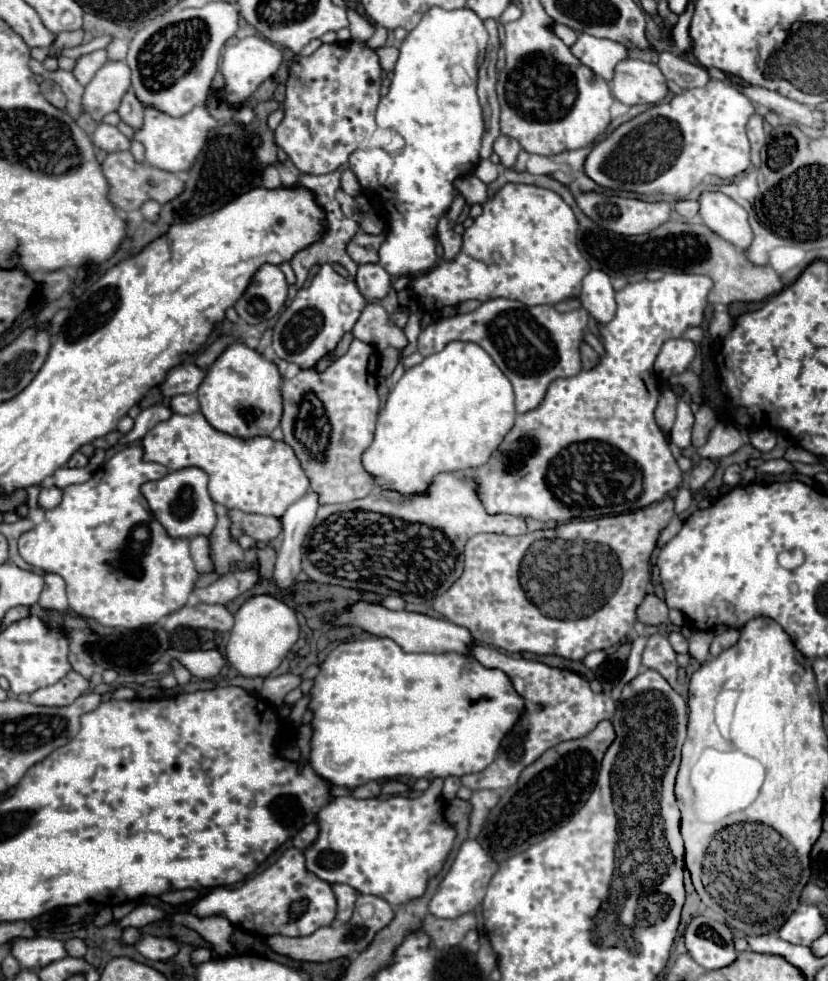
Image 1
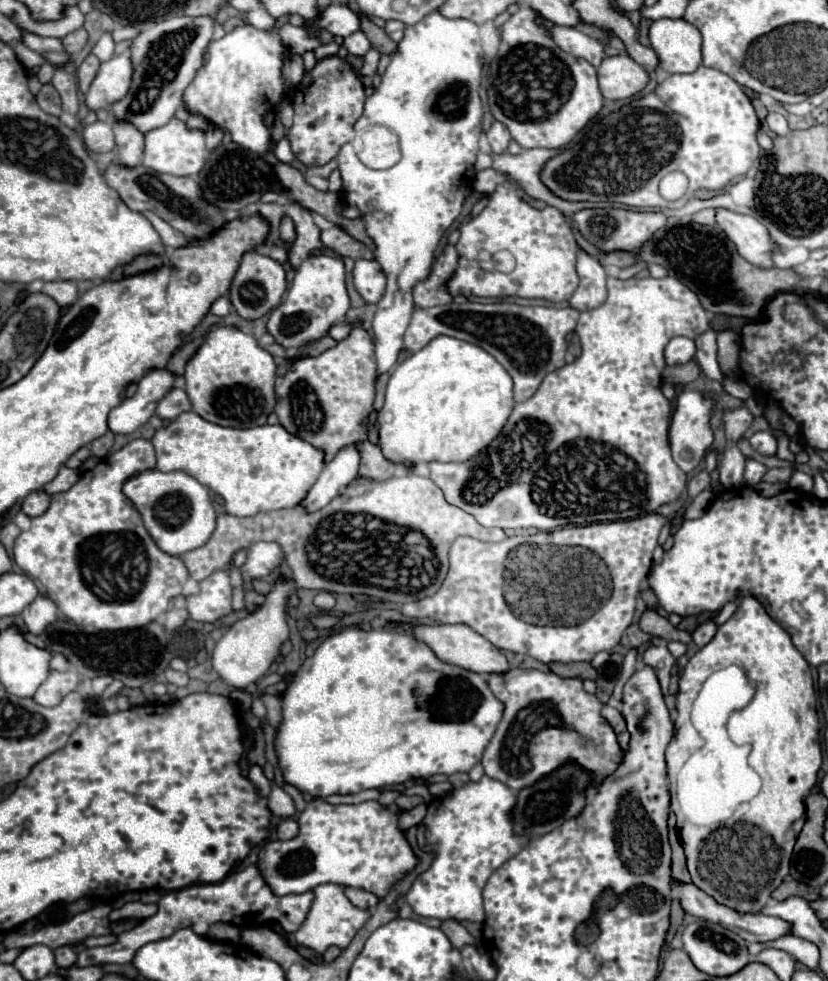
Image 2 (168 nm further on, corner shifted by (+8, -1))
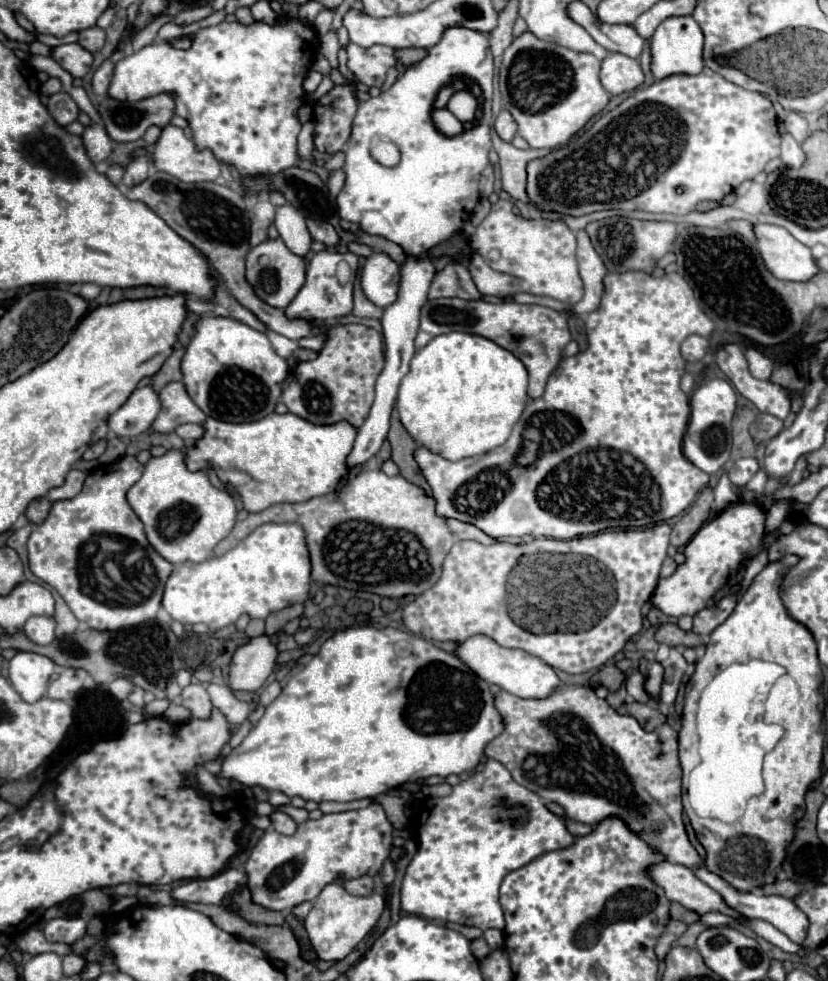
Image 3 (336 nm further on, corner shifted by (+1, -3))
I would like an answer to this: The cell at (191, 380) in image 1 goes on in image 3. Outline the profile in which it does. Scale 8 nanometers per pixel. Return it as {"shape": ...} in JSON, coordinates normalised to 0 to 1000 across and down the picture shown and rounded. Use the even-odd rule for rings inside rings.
{"shape":[[[182,393],[165,396],[156,408],[132,426],[132,436],[146,444],[168,444],[187,430],[192,422],[192,402]]]}

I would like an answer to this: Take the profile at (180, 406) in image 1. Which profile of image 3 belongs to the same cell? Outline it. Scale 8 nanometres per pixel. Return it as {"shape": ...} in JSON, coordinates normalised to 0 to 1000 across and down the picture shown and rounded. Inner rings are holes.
{"shape":[[[219,389],[202,391],[192,400],[192,406],[194,406],[194,420],[185,432],[190,440],[209,440],[216,432],[223,430],[245,432],[250,428],[245,418],[226,404],[226,398]]]}

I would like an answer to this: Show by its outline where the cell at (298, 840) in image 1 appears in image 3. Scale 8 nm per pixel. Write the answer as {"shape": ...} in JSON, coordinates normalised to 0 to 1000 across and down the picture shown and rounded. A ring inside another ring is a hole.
{"shape":[[[327,828],[327,838],[330,838],[330,846],[335,846],[337,850],[344,850],[344,852],[351,852],[359,844],[359,840],[342,828]]]}

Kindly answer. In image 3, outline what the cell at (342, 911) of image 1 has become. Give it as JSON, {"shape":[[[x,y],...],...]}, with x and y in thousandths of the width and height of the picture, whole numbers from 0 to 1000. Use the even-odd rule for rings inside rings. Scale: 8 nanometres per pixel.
{"shape":[[[395,901],[383,917],[378,919],[376,930],[368,936],[368,948],[373,958],[388,979],[414,979],[455,942],[465,924],[465,915],[450,909],[443,915],[424,913],[412,901]]]}

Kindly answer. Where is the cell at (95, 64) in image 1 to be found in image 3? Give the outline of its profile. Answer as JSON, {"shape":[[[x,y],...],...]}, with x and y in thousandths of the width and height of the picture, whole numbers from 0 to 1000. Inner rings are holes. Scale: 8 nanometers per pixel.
{"shape":[[[124,61],[124,65],[115,71],[110,86],[112,86],[112,94],[117,98],[129,96],[129,90],[132,90],[132,84],[134,84],[134,77],[136,77],[136,69],[139,69],[139,65],[134,61]]]}

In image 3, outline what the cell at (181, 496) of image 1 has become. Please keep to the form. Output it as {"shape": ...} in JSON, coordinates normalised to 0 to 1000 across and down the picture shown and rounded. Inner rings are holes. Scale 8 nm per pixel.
{"shape":[[[216,459],[182,465],[170,489],[153,502],[153,510],[175,534],[182,557],[207,575],[250,571],[257,559],[279,542],[286,526],[284,510],[274,502],[257,497],[248,481],[228,481]]]}

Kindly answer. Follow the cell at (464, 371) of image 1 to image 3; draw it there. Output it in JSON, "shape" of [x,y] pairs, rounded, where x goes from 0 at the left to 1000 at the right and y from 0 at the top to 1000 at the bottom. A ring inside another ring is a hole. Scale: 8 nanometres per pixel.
{"shape":[[[542,338],[525,343],[513,355],[501,359],[496,377],[482,391],[479,420],[487,436],[504,453],[530,461],[540,469],[559,469],[605,455],[615,446],[636,408],[636,377],[627,365],[588,345]]]}

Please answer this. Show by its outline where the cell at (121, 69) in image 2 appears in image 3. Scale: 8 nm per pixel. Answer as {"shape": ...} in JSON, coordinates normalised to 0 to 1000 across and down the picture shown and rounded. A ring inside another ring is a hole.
{"shape":[[[339,20],[332,27],[322,27],[322,24],[315,24],[315,22],[306,22],[301,27],[291,27],[289,22],[267,22],[262,27],[252,27],[252,29],[245,29],[245,31],[236,33],[233,35],[233,45],[231,45],[228,51],[211,51],[209,47],[204,47],[202,43],[194,41],[194,43],[187,43],[182,47],[170,49],[168,53],[161,53],[161,55],[151,57],[149,61],[144,61],[139,65],[136,82],[132,86],[129,96],[136,102],[144,102],[144,104],[165,104],[165,102],[173,102],[178,98],[187,98],[192,94],[211,94],[214,96],[211,116],[221,118],[228,124],[228,128],[233,133],[233,145],[238,147],[238,151],[252,151],[260,157],[262,163],[281,167],[291,177],[335,177],[335,175],[339,175],[344,171],[351,171],[351,169],[361,167],[359,137],[364,133],[364,124],[359,122],[359,110],[364,108],[366,98],[368,98],[366,80],[368,80],[368,75],[373,71],[373,65],[378,63],[380,51],[383,51],[383,35],[376,29],[376,24],[371,24],[366,20]]]}

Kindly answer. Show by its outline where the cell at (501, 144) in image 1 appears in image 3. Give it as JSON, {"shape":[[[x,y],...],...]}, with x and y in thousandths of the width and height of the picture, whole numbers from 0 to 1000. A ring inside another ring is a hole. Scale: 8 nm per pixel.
{"shape":[[[605,112],[605,116],[600,118],[600,122],[598,122],[598,135],[600,135],[600,139],[605,143],[612,143],[612,145],[617,145],[622,141],[624,126],[622,126],[620,118],[612,112]]]}

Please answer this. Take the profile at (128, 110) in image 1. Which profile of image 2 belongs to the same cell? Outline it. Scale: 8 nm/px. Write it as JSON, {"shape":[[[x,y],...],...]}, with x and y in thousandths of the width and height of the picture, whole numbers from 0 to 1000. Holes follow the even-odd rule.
{"shape":[[[135,124],[135,130],[140,139],[143,165],[152,171],[167,169],[174,155],[174,139],[162,128],[155,128],[155,124]]]}

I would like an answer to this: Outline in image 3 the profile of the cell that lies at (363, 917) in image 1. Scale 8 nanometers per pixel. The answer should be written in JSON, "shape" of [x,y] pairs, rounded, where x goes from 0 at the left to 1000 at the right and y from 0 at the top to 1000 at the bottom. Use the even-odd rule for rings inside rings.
{"shape":[[[436,893],[436,895],[429,895],[429,897],[417,897],[414,903],[426,913],[448,913],[450,895],[448,893]]]}

